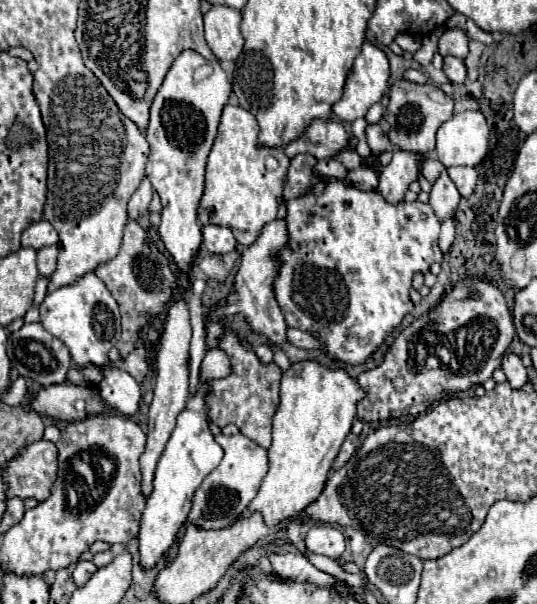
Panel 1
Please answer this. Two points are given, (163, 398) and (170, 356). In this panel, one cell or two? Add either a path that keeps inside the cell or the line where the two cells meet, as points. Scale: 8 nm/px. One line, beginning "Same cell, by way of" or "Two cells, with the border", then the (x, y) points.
Same cell, by way of (165, 377)

